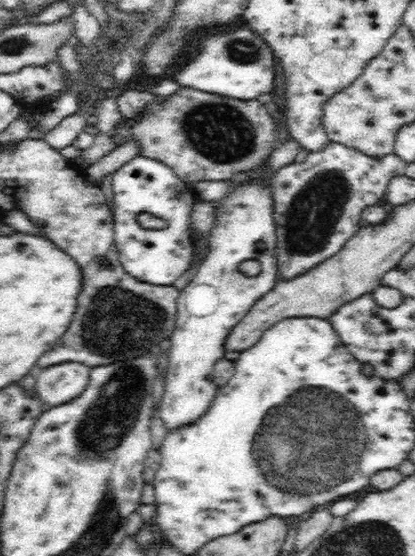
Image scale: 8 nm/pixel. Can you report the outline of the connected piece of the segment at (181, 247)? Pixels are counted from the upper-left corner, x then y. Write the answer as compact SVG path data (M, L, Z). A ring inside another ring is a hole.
M137 155L129 162L111 174L112 189L114 192L114 243L116 244L121 264L125 271L137 280L154 285L172 285L181 274L190 266L193 258L190 226L192 223L192 204L197 200L185 181L179 180L179 176L173 169L162 162ZM148 214L152 218L162 218L166 222L164 229L145 229L137 223L137 216Z

